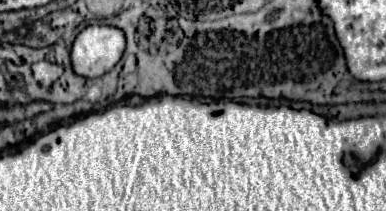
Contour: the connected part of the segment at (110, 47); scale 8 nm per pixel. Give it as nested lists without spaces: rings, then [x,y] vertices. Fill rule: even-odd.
[[[111,25],[85,27],[71,49],[73,71],[81,77],[101,77],[111,71],[125,51],[125,33]]]

